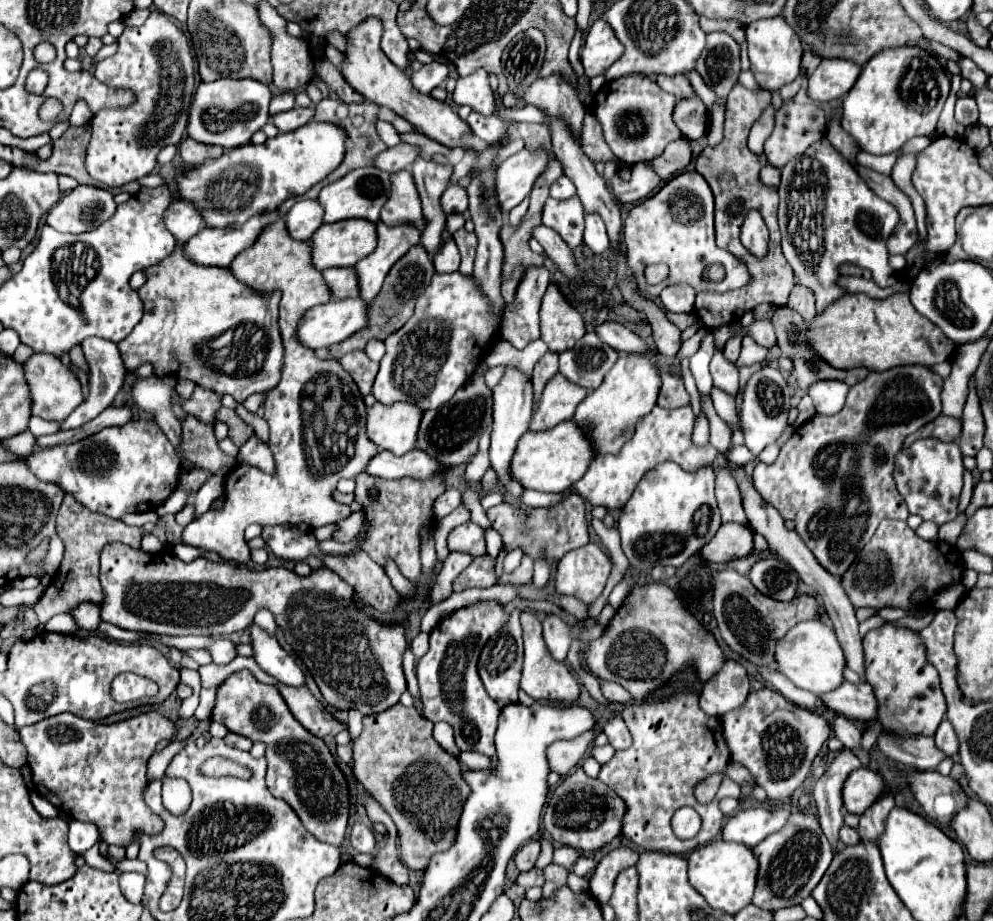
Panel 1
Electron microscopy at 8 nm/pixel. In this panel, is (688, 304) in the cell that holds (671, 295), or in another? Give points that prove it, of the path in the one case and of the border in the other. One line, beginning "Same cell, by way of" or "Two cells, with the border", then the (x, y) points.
Same cell, by way of (676, 306)

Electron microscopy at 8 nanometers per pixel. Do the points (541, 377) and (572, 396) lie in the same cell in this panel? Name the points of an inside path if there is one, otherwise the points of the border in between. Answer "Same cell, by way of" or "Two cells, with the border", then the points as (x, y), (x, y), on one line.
Two cells, with the border (533, 413), (537, 413), (538, 411), (546, 384), (556, 374), (559, 373)

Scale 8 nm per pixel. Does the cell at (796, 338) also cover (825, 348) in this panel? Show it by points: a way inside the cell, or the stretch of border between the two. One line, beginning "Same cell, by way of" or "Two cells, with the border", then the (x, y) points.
Two cells, with the border (809, 323), (807, 337), (810, 346), (813, 346), (814, 352), (820, 358), (823, 358), (834, 368), (850, 369), (862, 367), (867, 368), (869, 371)

